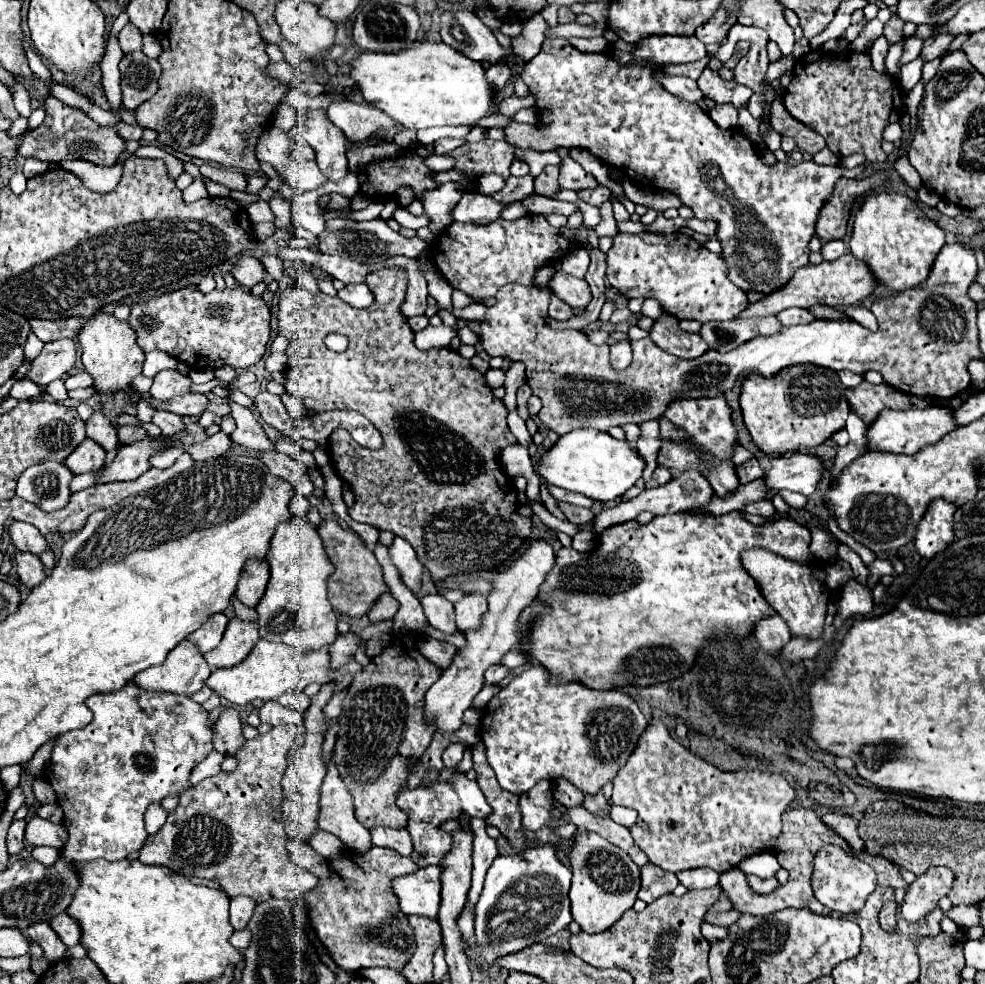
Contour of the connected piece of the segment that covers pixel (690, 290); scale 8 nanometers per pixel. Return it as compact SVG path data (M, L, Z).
M619 232L613 238L613 248L607 254L607 280L617 292L621 292L627 298L655 298L665 312L671 312L671 316L679 320L697 320L701 324L711 320L737 318L737 314L745 310L749 304L747 294L727 278L725 260L709 252L705 246L701 246L697 240L693 240L683 232L673 232L673 234Z

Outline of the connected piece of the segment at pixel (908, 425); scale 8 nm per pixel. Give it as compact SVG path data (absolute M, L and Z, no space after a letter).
M927 406L925 410L905 410L905 412L895 412L895 410L883 410L879 420L869 428L869 448L871 450L887 450L887 452L903 452L903 454L913 454L923 450L925 446L937 444L945 434L957 430L955 422L955 410L949 406Z

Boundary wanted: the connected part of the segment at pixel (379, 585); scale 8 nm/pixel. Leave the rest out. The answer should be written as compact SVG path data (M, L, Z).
M323 520L319 526L319 536L323 538L327 556L335 564L335 572L329 580L329 600L333 608L349 618L367 616L373 604L389 592L389 586L383 578L383 568L373 556L373 550L369 550L357 534L343 530L335 520Z

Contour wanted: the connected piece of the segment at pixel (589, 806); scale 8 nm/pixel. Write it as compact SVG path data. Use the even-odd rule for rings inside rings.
M601 790L596 795L590 795L587 793L585 794L585 800L583 802L583 806L589 812L594 815L599 814L600 812L607 811L606 816L609 816L609 808L610 804L604 795L602 794Z

